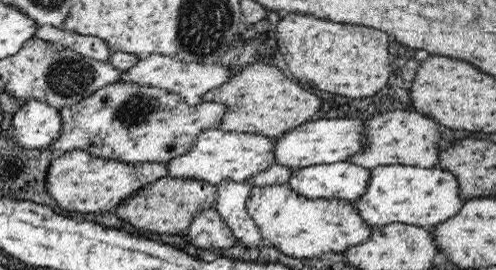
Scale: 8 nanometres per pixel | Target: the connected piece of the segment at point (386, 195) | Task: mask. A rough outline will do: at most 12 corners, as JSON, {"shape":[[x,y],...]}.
{"shape":[[381,165],[352,206],[371,228],[434,227],[464,201],[436,166]]}

